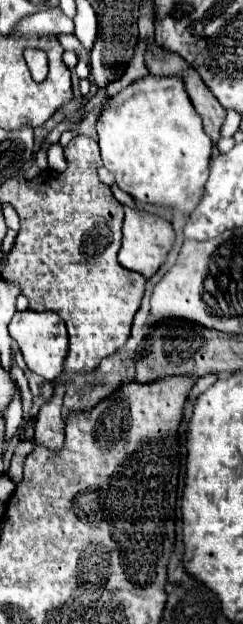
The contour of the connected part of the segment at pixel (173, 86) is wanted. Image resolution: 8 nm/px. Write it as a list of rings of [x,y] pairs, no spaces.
[[[146,76],[132,82],[128,88],[108,98],[102,114],[98,116],[98,142],[104,168],[108,168],[116,184],[128,192],[136,202],[172,208],[190,214],[204,196],[204,184],[208,180],[208,162],[212,154],[212,140],[204,132],[202,118],[194,110],[182,78],[158,78]]]

